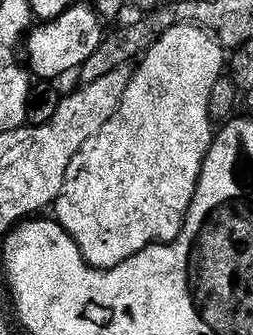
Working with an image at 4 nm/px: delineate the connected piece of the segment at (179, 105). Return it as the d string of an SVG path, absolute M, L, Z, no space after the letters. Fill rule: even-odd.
M183 24L168 28L142 55L128 88L108 124L68 164L62 195L52 207L53 217L76 240L84 260L98 270L111 270L155 244L169 244L182 231L196 184L204 168L216 126L210 116L210 97L216 80L224 76L228 58L213 34L200 26Z

